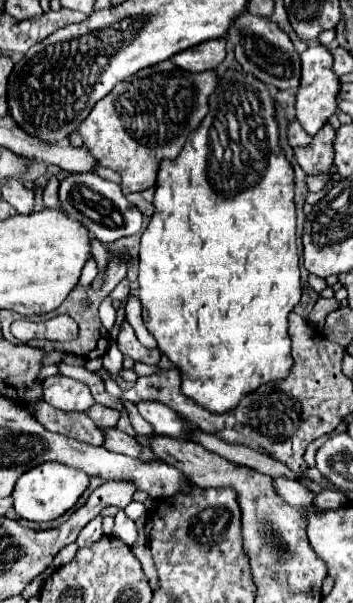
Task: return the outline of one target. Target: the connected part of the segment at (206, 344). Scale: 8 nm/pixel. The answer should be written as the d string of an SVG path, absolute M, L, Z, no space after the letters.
M227 68L215 86L215 92L209 96L209 112L201 120L201 126L189 134L181 154L169 162L161 162L155 182L155 214L147 230L141 236L139 246L139 300L143 304L141 316L145 320L147 330L155 336L159 350L169 356L169 360L181 370L183 384L181 390L185 396L193 398L199 406L211 412L227 412L237 406L237 402L259 388L269 380L285 378L293 366L291 358L291 340L287 334L287 314L301 298L301 276L299 276L299 256L297 256L297 214L295 214L295 174L285 158L283 148L279 146L279 122L275 118L275 102L265 84L261 84L251 74L245 74L241 68Z

